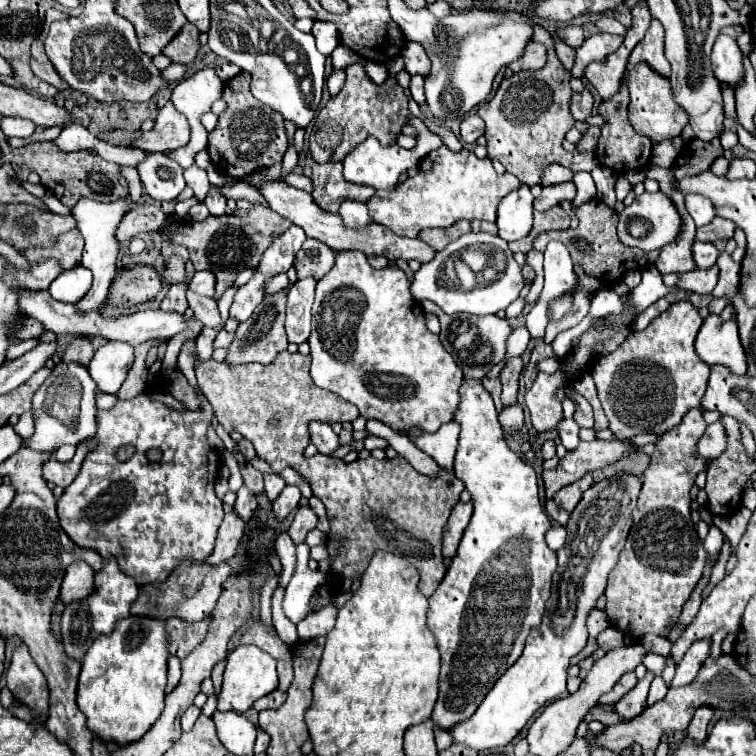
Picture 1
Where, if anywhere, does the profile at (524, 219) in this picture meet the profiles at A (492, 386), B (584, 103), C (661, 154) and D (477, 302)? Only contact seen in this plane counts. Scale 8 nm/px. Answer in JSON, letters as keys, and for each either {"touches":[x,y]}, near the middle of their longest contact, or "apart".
{"A":"apart","B":"apart","C":"apart","D":{"touches":[502,238]}}

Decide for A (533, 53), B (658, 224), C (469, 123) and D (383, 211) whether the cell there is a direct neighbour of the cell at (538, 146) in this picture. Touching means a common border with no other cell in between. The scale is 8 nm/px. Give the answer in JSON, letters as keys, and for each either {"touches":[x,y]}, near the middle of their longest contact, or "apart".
{"A":{"touches":[546,59]},"B":"apart","C":{"touches":[483,121]},"D":{"touches":[514,175]}}

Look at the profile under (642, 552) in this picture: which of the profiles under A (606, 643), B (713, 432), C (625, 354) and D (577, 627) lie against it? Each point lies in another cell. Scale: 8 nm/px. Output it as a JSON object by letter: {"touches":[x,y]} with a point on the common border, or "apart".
{"A":{"touches":[618,629]},"B":{"touches":[697,444]},"C":{"touches":[681,420]},"D":{"touches":[626,537]}}

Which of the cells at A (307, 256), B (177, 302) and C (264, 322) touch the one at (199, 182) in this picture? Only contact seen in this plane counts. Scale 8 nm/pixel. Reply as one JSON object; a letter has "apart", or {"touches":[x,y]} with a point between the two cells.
{"A":"apart","B":"apart","C":"apart"}

